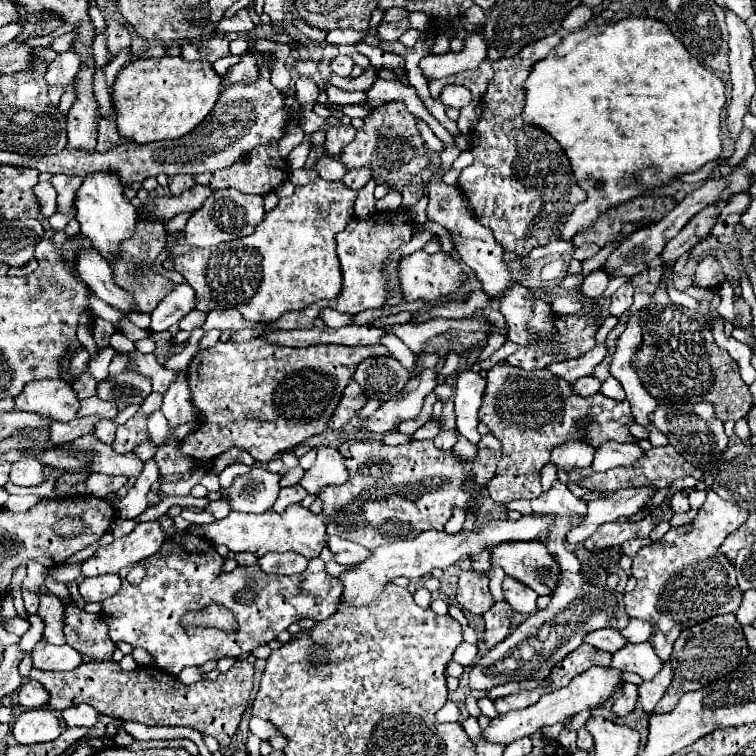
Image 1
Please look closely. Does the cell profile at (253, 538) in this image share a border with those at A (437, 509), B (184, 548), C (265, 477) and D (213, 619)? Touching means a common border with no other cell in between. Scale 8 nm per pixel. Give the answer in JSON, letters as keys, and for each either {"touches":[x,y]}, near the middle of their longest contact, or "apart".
{"A":{"touches":[326,523]},"B":{"touches":[209,541]},"C":{"touches":[251,512]},"D":"apart"}

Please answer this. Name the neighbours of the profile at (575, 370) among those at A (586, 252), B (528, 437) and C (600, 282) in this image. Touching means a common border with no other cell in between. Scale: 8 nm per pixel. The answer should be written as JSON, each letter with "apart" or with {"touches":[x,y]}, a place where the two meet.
{"A":"apart","B":{"touches":[559,376]},"C":"apart"}

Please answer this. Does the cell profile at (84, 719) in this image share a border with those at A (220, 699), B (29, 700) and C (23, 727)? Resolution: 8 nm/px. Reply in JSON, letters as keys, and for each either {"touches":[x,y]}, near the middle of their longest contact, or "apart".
{"A":{"touches":[79,703]},"B":"apart","C":{"touches":[61,719]}}

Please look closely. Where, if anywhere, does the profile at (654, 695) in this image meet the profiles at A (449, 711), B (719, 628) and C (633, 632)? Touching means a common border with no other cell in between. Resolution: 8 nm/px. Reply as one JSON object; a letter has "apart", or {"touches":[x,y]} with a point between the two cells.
{"A":"apart","B":{"touches":[667,687]},"C":"apart"}

